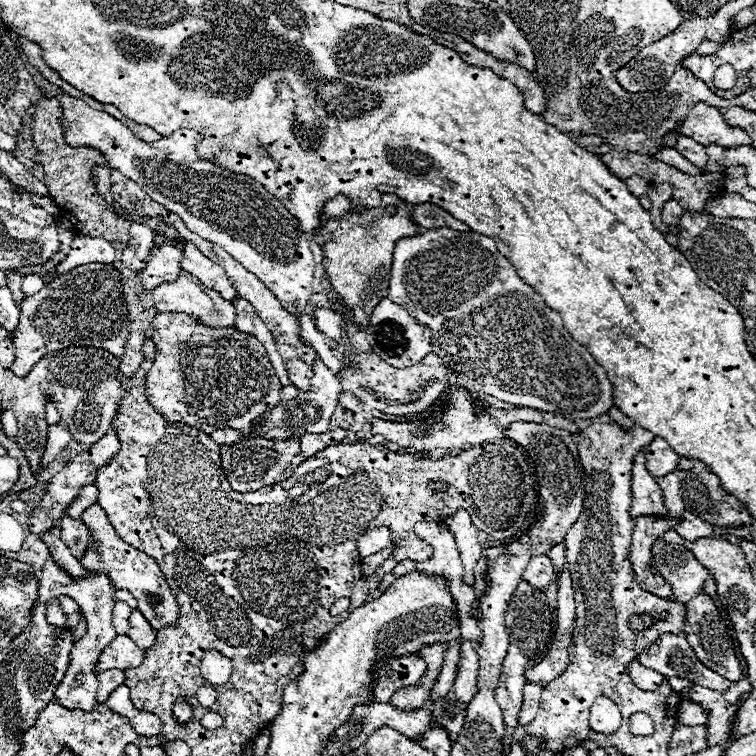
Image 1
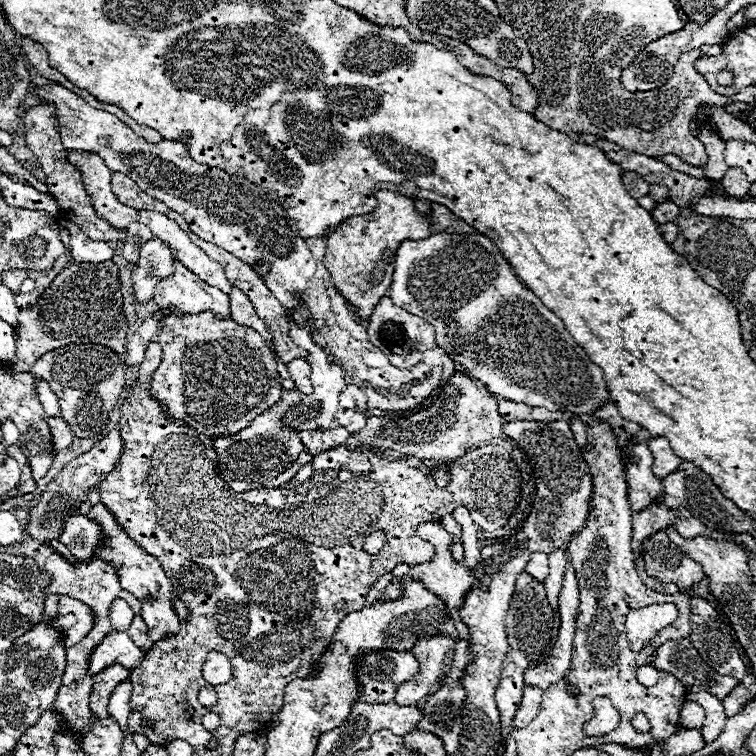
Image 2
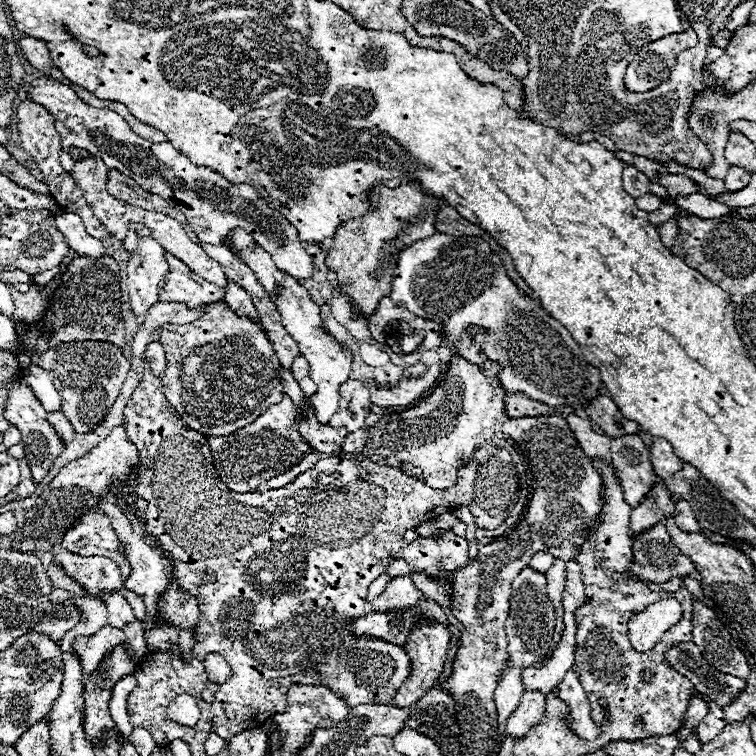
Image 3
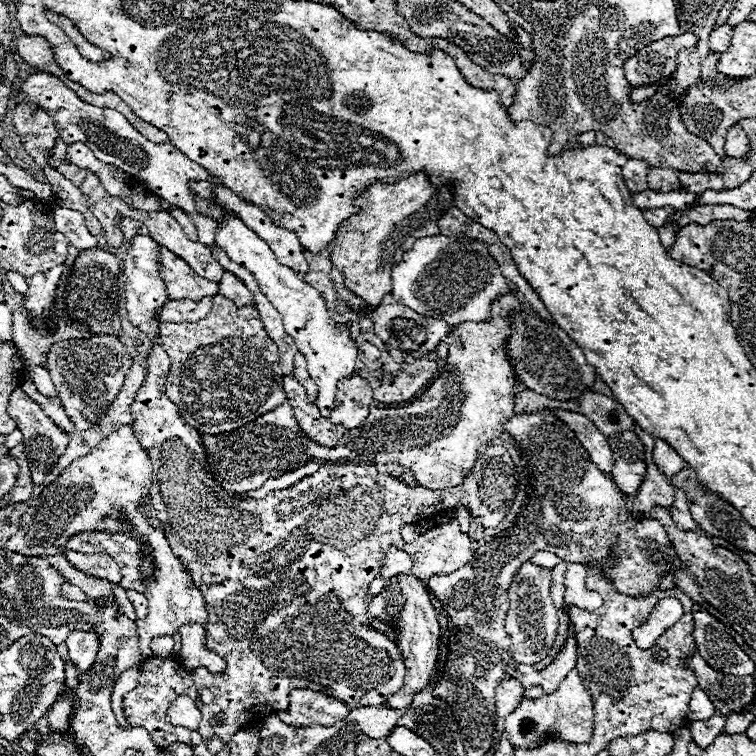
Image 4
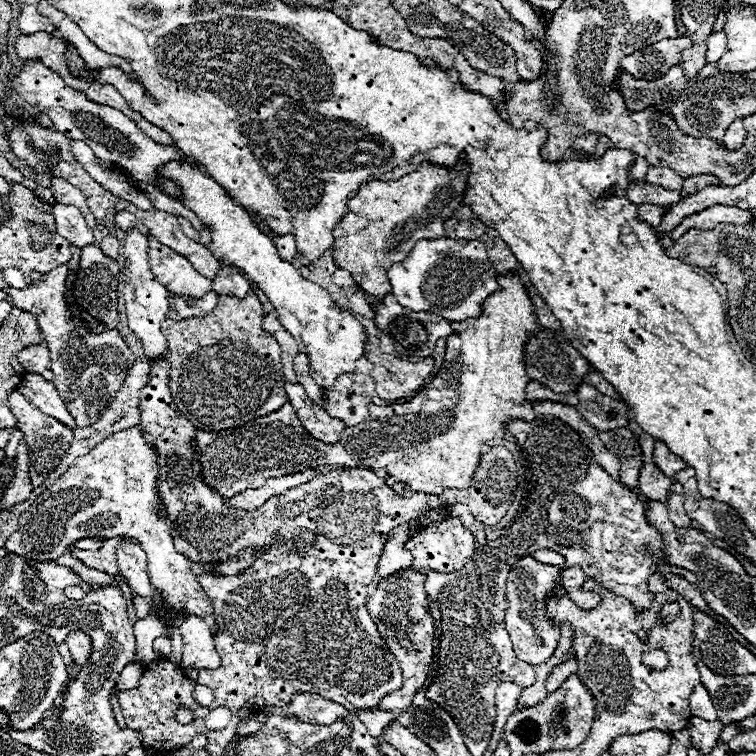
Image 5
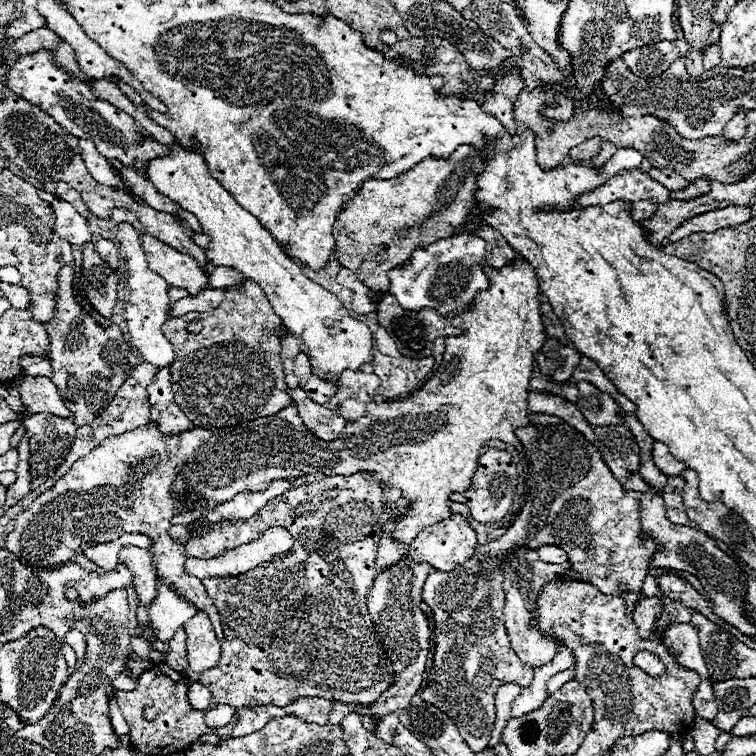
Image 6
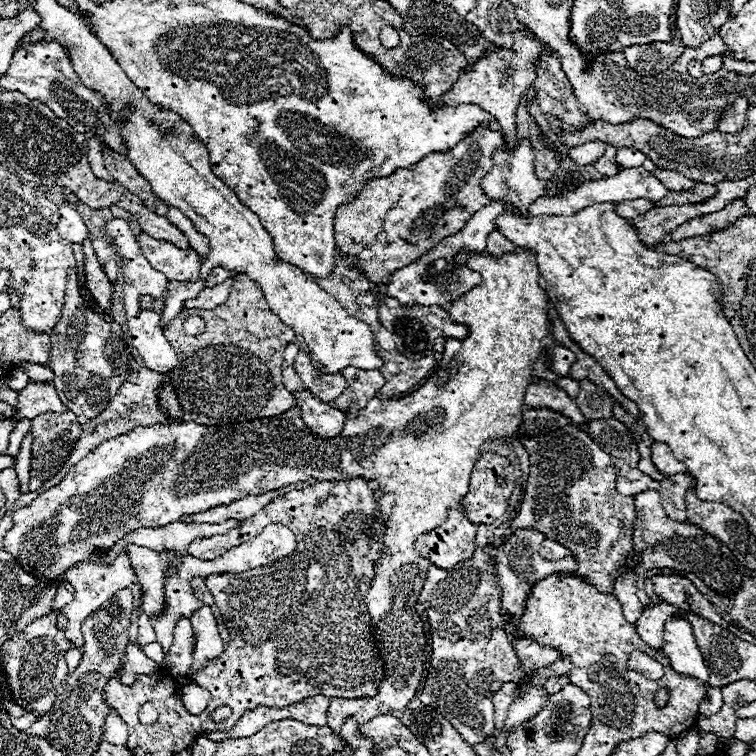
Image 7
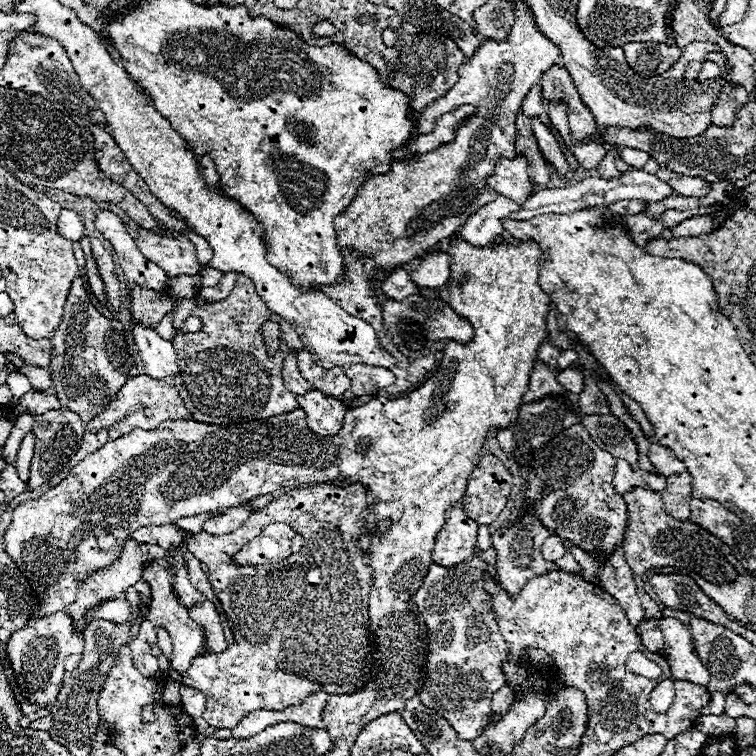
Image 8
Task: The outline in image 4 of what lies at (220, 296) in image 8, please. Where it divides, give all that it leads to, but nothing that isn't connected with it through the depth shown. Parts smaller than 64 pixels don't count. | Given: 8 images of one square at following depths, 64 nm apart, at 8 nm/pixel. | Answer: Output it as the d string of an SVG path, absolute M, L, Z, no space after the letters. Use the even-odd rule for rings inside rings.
M202 298L200 302L194 300L170 300L160 314L160 322L198 322L206 318L212 310L212 298Z

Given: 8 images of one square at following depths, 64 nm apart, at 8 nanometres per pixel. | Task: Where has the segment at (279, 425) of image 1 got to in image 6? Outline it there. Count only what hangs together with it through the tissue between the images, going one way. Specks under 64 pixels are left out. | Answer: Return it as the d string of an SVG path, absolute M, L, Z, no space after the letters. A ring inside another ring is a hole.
M174 142L166 156L148 162L146 178L162 196L168 196L180 208L198 218L202 232L212 238L210 250L206 252L208 262L214 266L230 266L262 286L270 306L282 318L282 324L298 340L300 350L310 356L318 378L336 380L342 370L358 370L362 364L372 362L370 328L352 318L334 294L306 278L306 274L282 252L270 232L258 222L258 218L242 208L236 198L216 178L212 178L200 146L192 152Z

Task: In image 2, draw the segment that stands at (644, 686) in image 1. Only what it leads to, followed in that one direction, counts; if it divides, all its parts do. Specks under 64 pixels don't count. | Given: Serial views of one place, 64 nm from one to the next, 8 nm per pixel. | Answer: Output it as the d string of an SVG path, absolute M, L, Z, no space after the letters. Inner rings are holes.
M644 666L644 668L640 668L640 672L638 672L638 680L646 687L654 686L658 682L659 677L660 672L652 668L652 666Z

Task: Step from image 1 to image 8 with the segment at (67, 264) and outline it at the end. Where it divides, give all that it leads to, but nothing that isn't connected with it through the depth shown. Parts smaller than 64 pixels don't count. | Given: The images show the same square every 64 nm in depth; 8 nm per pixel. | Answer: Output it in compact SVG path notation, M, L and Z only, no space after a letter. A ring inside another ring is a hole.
M62 208L62 212L60 212L56 228L58 228L58 234L62 234L62 238L70 238L72 242L78 242L84 236L84 224L82 224L80 216L66 208Z

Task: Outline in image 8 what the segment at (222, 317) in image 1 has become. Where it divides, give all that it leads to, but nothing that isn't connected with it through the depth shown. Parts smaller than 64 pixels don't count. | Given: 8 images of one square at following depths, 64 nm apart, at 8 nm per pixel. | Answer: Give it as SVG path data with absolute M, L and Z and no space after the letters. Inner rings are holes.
M140 228L136 244L142 250L142 254L150 258L150 262L154 262L156 266L162 266L162 270L166 270L168 276L194 276L200 270L196 250L184 234L168 230L160 236L154 230Z

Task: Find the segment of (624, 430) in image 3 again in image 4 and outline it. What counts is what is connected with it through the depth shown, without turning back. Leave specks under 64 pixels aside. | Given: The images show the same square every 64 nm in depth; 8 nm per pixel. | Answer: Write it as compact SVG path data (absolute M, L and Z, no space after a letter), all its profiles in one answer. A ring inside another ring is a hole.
M586 390L580 396L580 412L586 414L586 418L590 418L606 436L616 434L618 430L632 430L634 426L634 420L626 414L620 402L594 390Z

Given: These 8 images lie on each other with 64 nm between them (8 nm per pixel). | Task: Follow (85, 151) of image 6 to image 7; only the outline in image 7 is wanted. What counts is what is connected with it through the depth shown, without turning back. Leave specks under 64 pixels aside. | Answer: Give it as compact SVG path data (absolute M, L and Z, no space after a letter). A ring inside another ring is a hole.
M90 138L90 140L88 140L88 158L90 158L90 166L92 166L94 174L98 174L98 178L108 178L108 180L112 180L112 178L108 176L106 168L102 166L100 142L98 142L98 140L94 140L94 138Z

